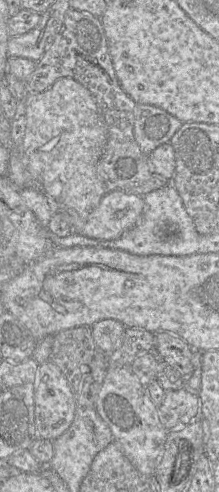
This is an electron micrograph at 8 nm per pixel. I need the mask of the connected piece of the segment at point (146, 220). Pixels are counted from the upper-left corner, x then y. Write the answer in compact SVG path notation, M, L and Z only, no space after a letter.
M168 183L160 189L154 190L142 196L144 208L135 226L114 240L98 240L71 232L66 237L58 237L48 230L48 235L57 247L102 247L128 252L138 256L162 255L183 256L178 250L171 248L171 235L178 236L182 240L196 241L197 230L193 219L188 215L183 201L177 190Z

